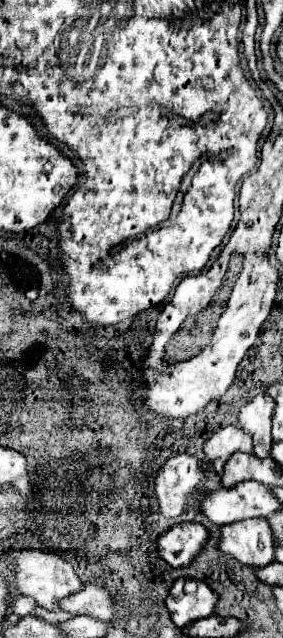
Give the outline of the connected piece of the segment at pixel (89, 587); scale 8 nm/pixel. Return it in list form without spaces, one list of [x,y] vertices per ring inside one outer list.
[[[86,584],[78,594],[64,598],[60,608],[76,616],[88,614],[100,620],[112,620],[116,616],[114,594],[106,586],[98,586],[98,584]]]

